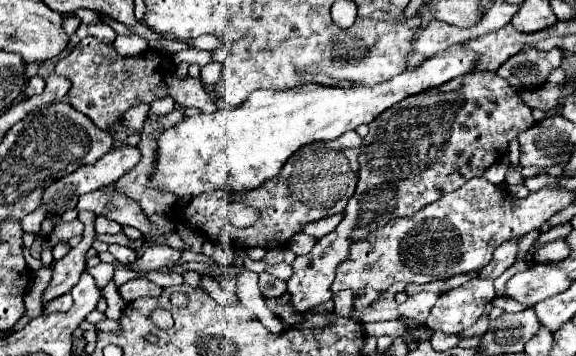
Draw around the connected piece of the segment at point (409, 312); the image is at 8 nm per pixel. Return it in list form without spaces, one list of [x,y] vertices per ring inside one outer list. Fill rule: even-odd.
[[[420,291],[420,293],[408,297],[406,303],[398,305],[398,311],[400,311],[404,317],[410,317],[410,319],[416,319],[416,321],[424,323],[426,317],[430,315],[432,305],[436,303],[436,299],[438,299],[438,295],[434,295],[434,293],[430,293],[430,291]]]

